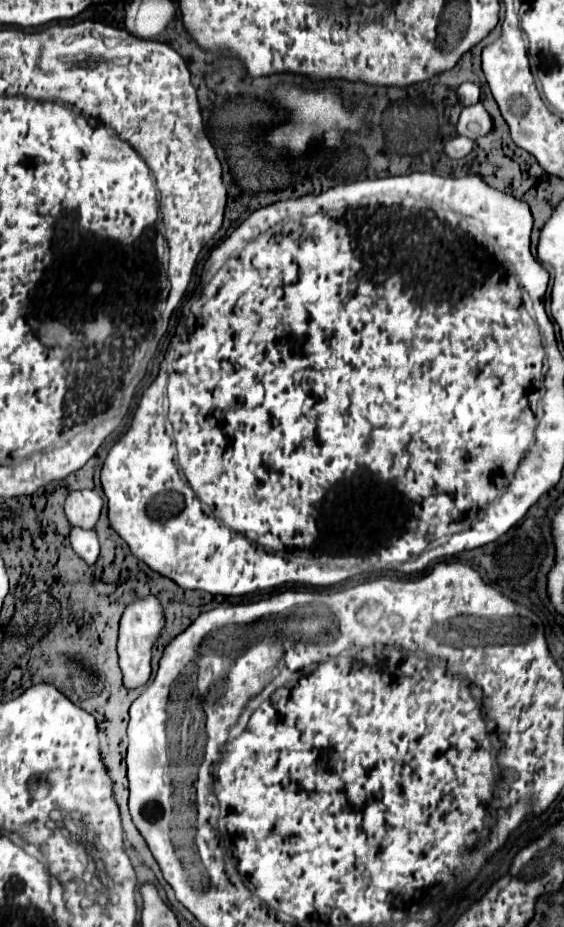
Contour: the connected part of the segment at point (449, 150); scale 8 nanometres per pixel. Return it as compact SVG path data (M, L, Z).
M458 135L458 137L450 139L450 141L444 145L444 153L446 153L448 157L452 157L452 159L460 159L460 157L466 157L466 155L472 151L472 147L474 147L474 141L470 141L468 137Z

